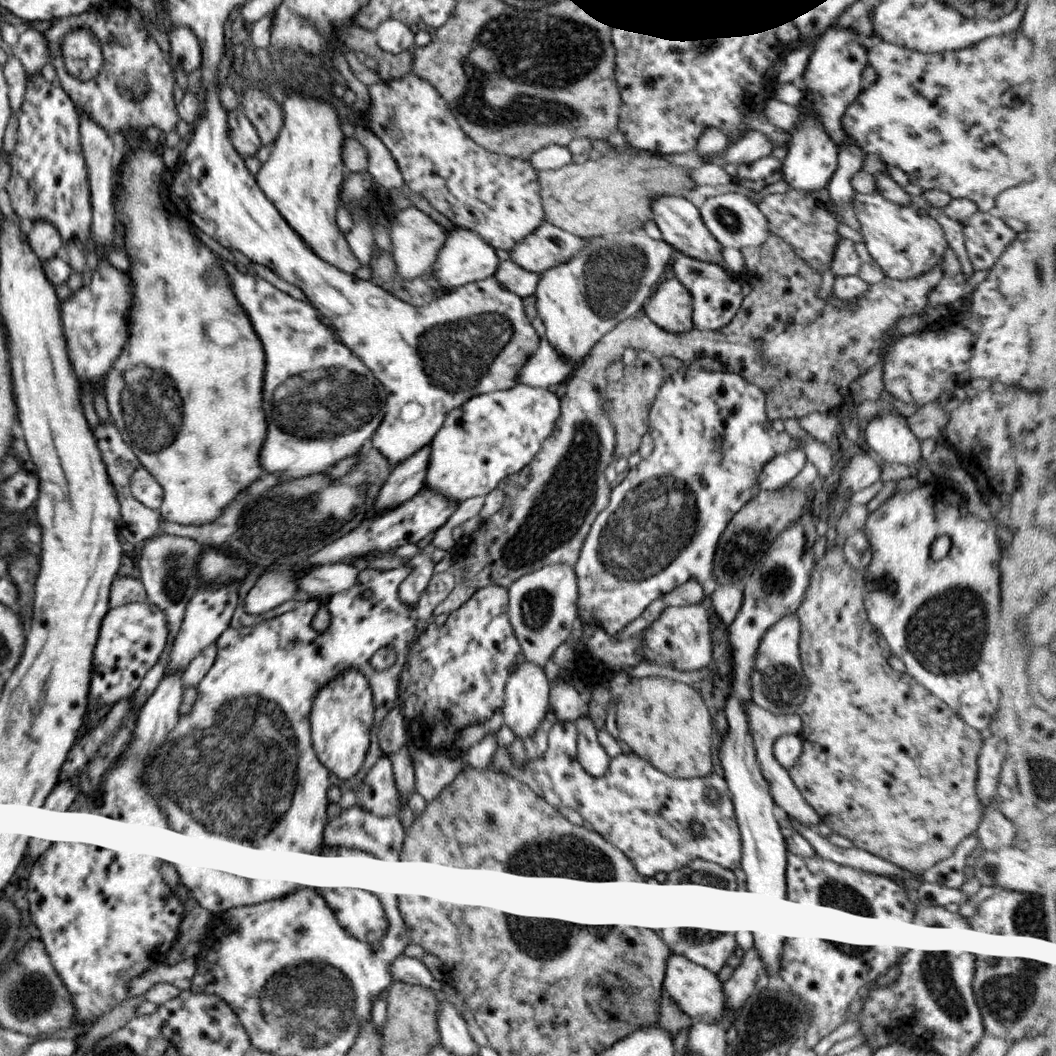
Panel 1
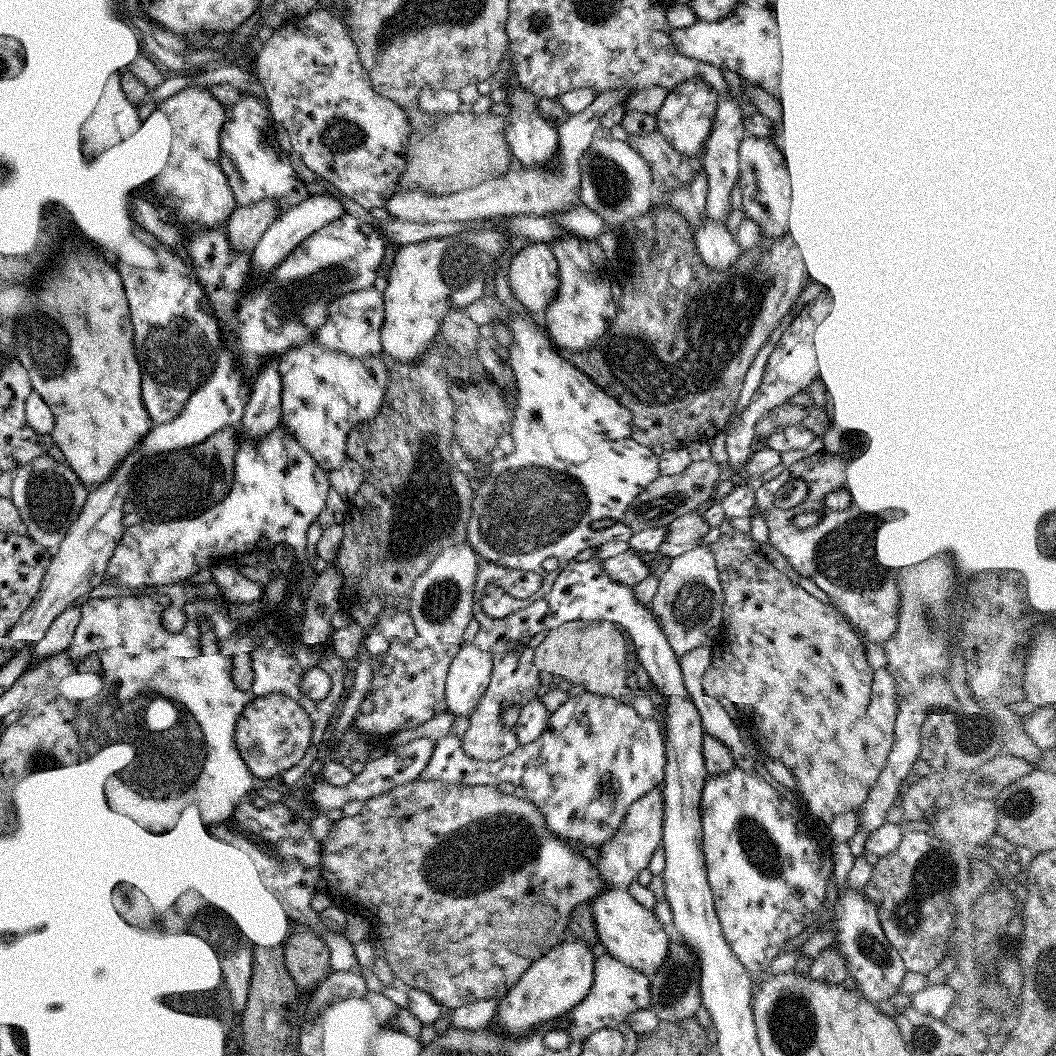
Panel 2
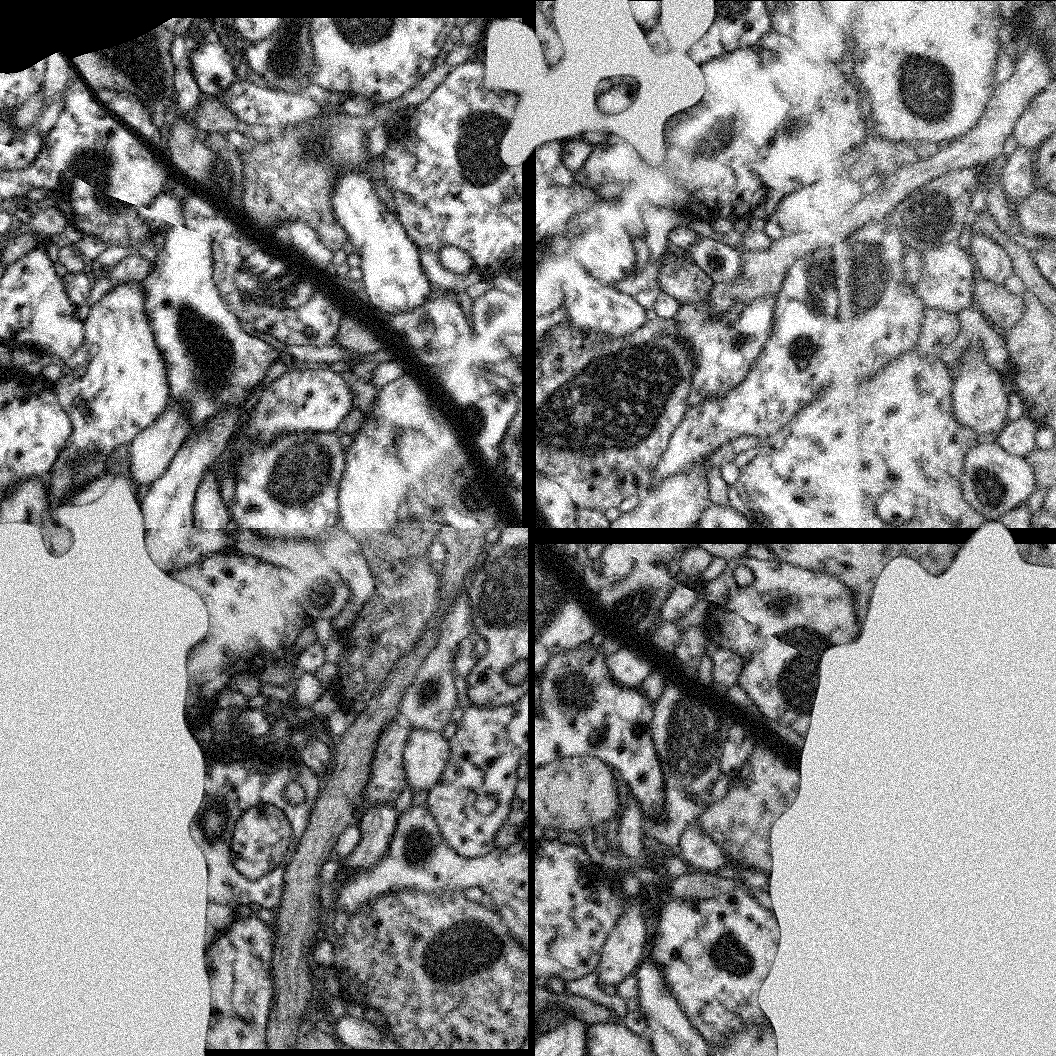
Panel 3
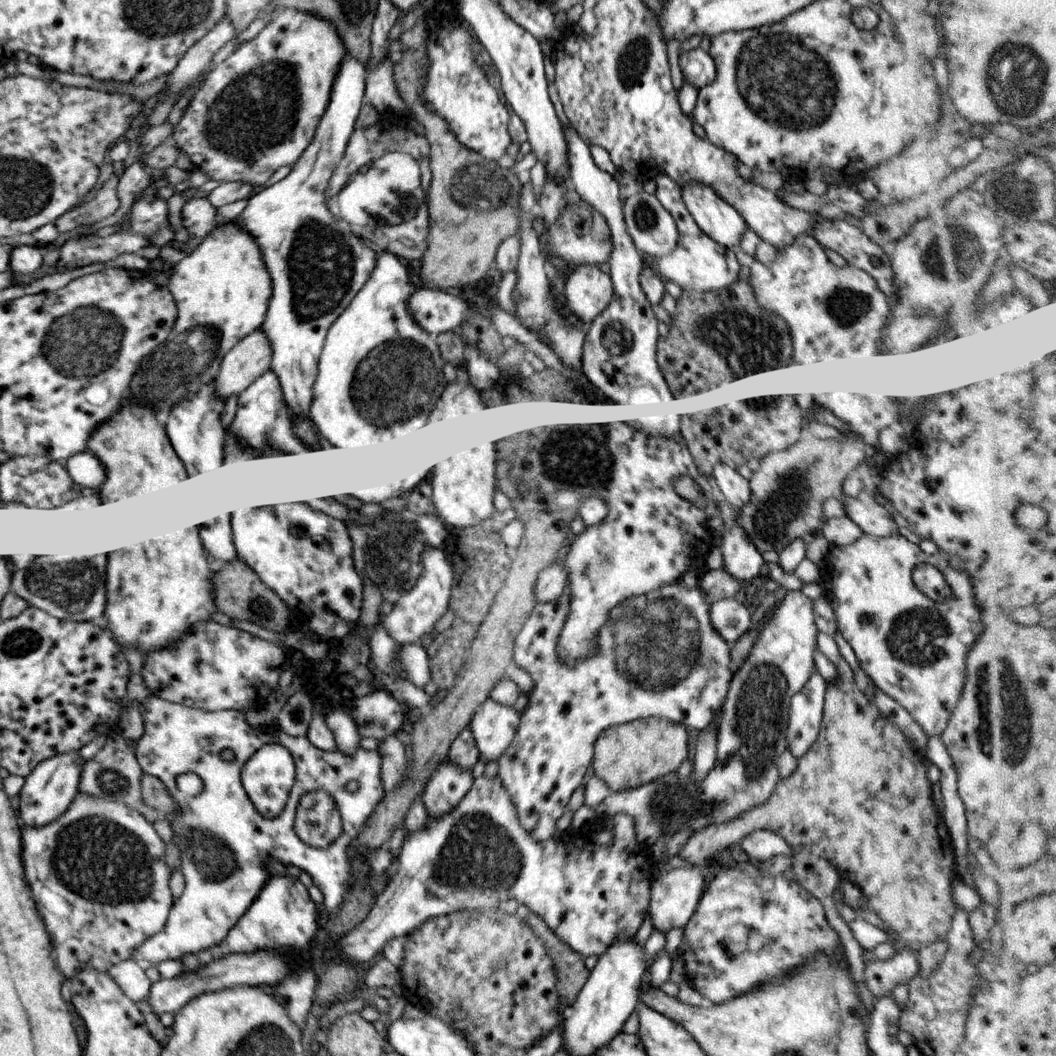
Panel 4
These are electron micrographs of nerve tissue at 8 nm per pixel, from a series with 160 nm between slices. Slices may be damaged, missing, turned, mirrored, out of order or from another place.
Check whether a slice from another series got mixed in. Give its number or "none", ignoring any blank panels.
none

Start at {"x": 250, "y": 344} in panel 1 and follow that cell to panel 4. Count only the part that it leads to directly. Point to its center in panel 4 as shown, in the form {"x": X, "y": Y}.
{"x": 159, "y": 581}

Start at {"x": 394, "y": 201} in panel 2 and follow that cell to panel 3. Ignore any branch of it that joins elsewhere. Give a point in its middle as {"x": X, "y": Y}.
{"x": 435, "y": 333}

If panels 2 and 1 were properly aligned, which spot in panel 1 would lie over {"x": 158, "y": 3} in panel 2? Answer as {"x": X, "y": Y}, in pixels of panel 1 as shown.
{"x": 264, "y": 50}

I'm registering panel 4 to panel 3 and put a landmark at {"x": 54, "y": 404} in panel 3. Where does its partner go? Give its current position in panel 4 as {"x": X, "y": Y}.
{"x": 167, "y": 304}

